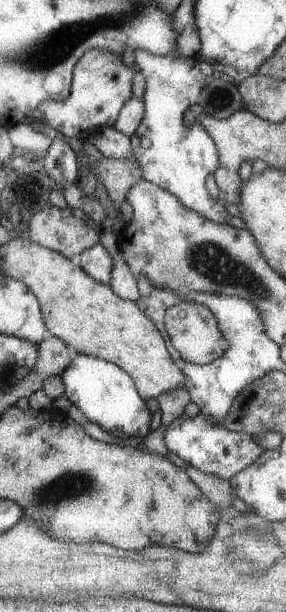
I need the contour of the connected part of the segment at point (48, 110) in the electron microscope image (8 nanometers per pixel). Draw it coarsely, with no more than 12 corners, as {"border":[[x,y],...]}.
{"border":[[86,51],[68,97],[39,116],[68,139],[113,127],[132,78],[122,56]]}

